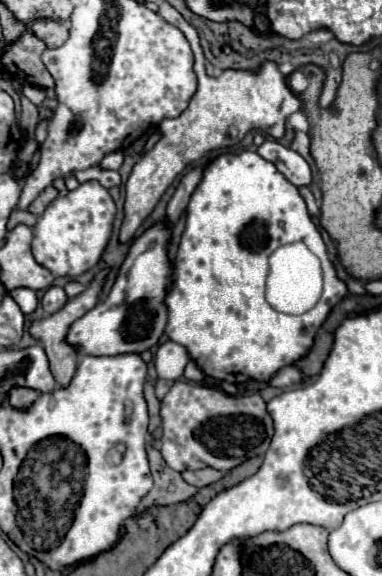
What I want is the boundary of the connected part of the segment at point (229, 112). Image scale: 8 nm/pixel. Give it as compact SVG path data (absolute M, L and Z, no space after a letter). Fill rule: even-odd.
M267 61L259 71L227 69L219 77L199 73L199 87L189 107L179 117L161 121L159 129L163 137L133 165L133 171L125 185L125 219L119 231L119 243L133 239L139 225L151 215L167 187L187 165L199 161L209 151L237 145L251 129L265 131L273 139L279 139L285 133L285 117L295 111L301 111L301 101L287 87L285 75L277 69L275 63Z

